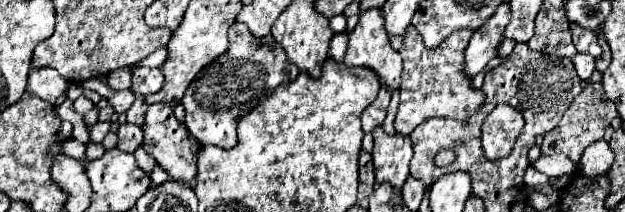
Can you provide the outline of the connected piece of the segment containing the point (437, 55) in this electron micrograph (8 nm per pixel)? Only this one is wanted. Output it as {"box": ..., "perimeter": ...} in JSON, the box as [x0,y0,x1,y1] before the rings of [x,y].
{"box":[394,26,484,134],"perimeter":[[[414,26],[406,28],[404,44],[400,48],[400,56],[404,60],[402,88],[400,88],[400,106],[394,120],[394,128],[398,134],[412,134],[412,130],[428,118],[466,118],[468,114],[480,110],[484,102],[482,90],[474,90],[470,78],[462,72],[464,66],[464,50],[470,42],[470,30],[452,32],[442,46],[434,50],[426,50],[422,36]]]}

